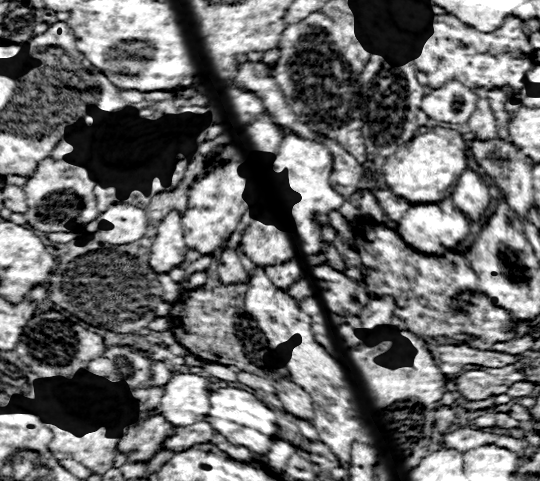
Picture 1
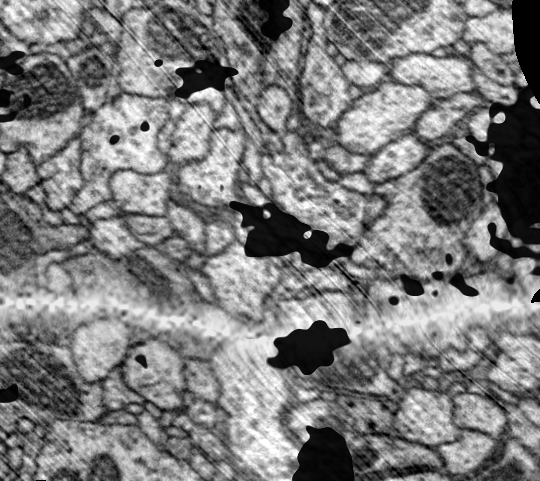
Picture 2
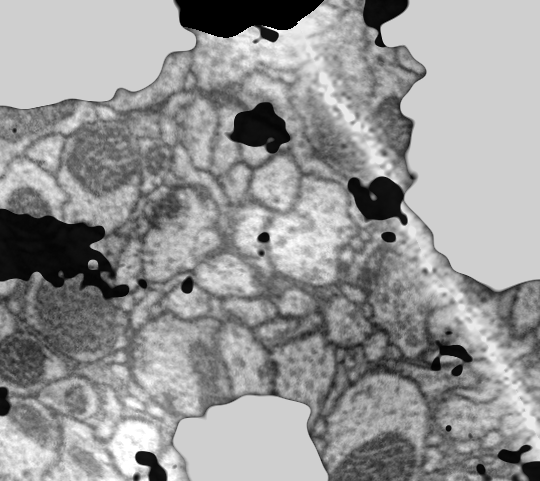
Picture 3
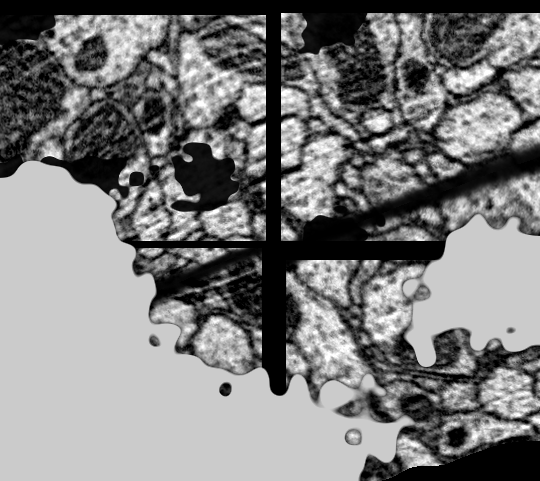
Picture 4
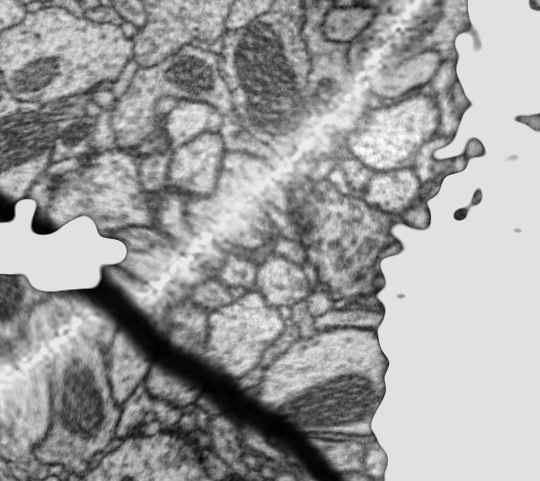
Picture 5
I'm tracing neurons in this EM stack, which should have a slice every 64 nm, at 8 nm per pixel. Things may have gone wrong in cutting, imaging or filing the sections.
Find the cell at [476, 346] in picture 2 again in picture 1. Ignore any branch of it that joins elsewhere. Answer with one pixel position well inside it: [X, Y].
[520, 390]

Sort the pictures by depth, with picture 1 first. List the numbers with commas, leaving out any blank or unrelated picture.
1, 3, 5, 4, 2

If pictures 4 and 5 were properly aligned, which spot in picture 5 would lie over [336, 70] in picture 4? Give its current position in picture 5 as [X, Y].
[249, 89]

